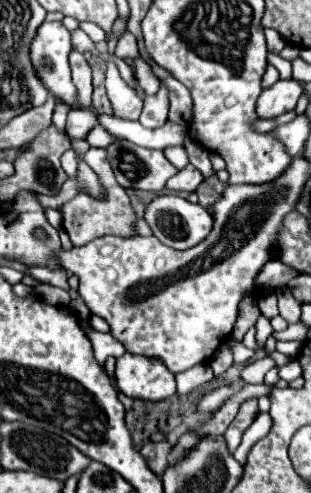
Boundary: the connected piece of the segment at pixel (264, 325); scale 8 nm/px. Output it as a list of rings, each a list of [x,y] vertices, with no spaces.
[[[263,314],[257,318],[255,328],[257,328],[257,344],[259,344],[259,348],[263,348],[263,344],[265,344],[265,340],[267,340],[267,336],[273,332],[273,328],[271,328],[269,320],[267,320]]]

